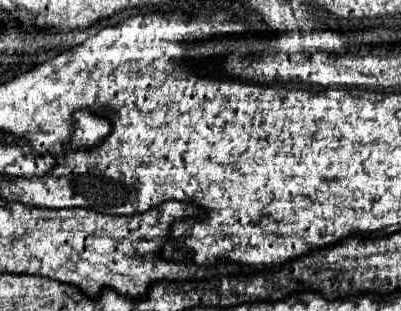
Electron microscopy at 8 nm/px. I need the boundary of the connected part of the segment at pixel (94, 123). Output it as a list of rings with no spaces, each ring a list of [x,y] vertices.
[[[78,109],[72,119],[74,119],[72,121],[74,131],[72,131],[72,137],[70,137],[70,143],[68,143],[72,149],[96,147],[112,131],[110,119],[106,119],[104,115],[98,115],[90,109]]]

